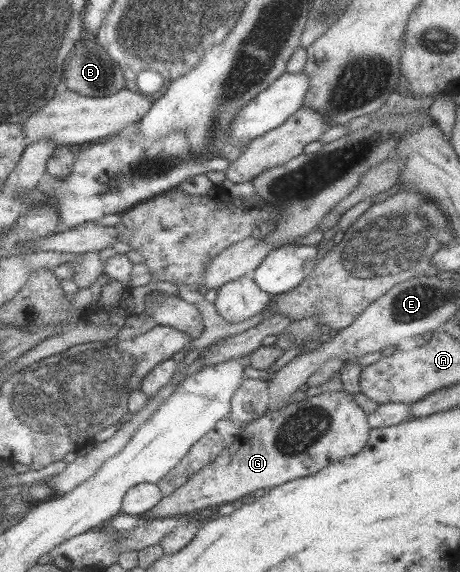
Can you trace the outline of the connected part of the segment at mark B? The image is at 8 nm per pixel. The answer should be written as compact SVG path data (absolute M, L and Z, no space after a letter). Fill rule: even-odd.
M86 36L77 45L67 62L64 87L85 96L106 97L127 88L124 70L113 60L97 38Z

